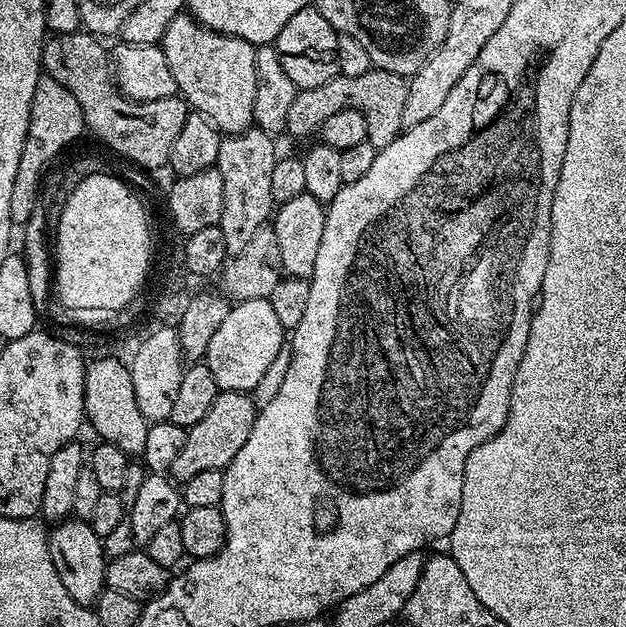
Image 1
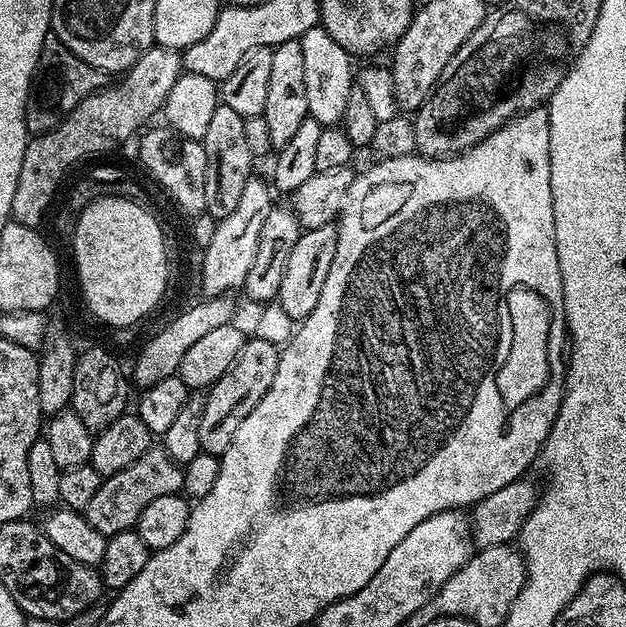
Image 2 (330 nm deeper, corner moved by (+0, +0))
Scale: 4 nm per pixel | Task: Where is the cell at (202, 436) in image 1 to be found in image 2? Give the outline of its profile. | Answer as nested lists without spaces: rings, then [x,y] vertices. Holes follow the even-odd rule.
[[[255,338],[245,339],[234,366],[230,366],[230,370],[226,370],[226,374],[222,374],[222,378],[218,378],[218,382],[214,382],[204,396],[202,422],[198,425],[201,452],[219,457],[224,455],[234,438],[234,430],[242,426],[242,421],[249,416],[250,410],[254,410],[254,406],[262,402],[266,390],[270,390],[274,374],[278,374],[279,361],[280,348],[277,345]]]

